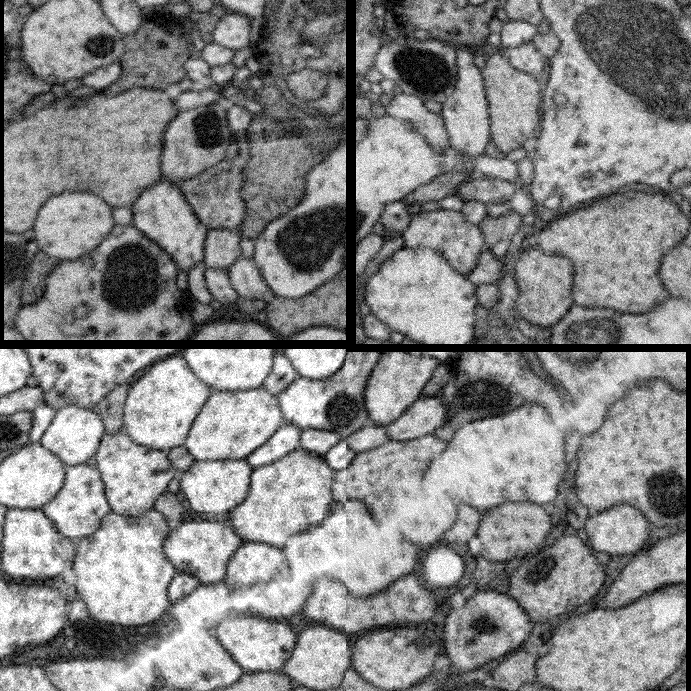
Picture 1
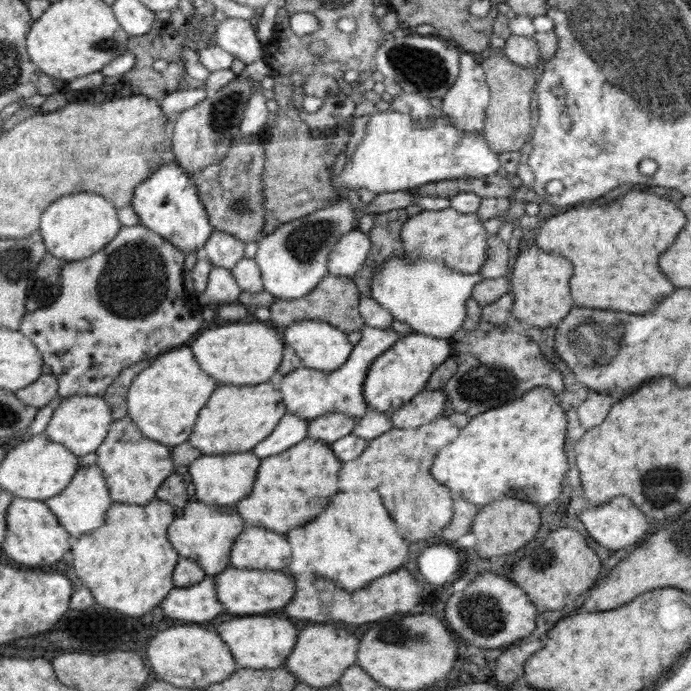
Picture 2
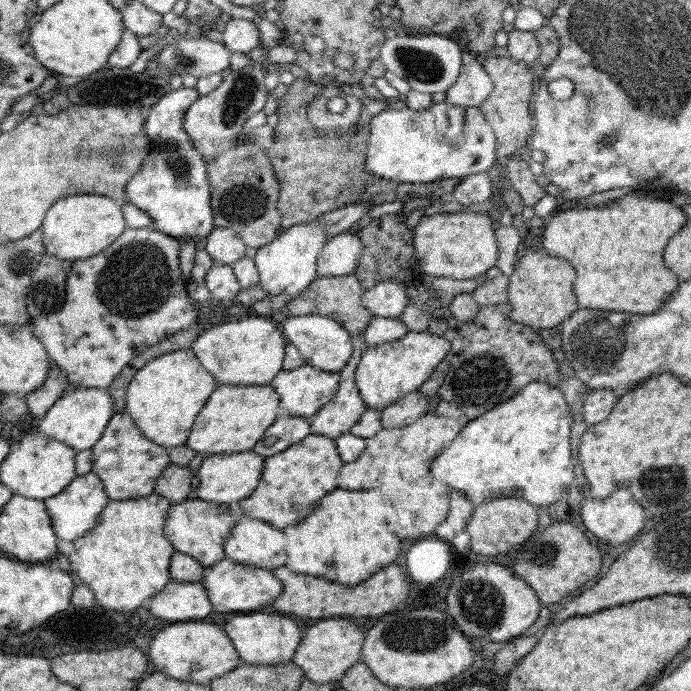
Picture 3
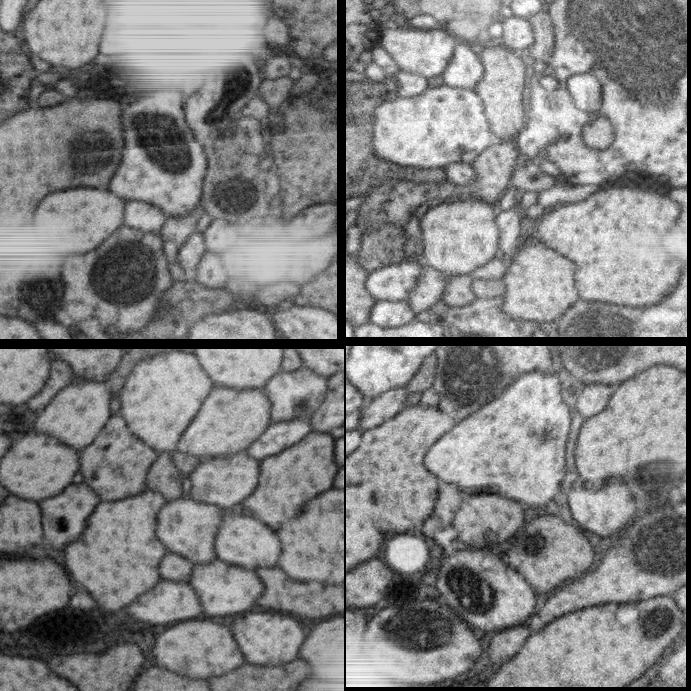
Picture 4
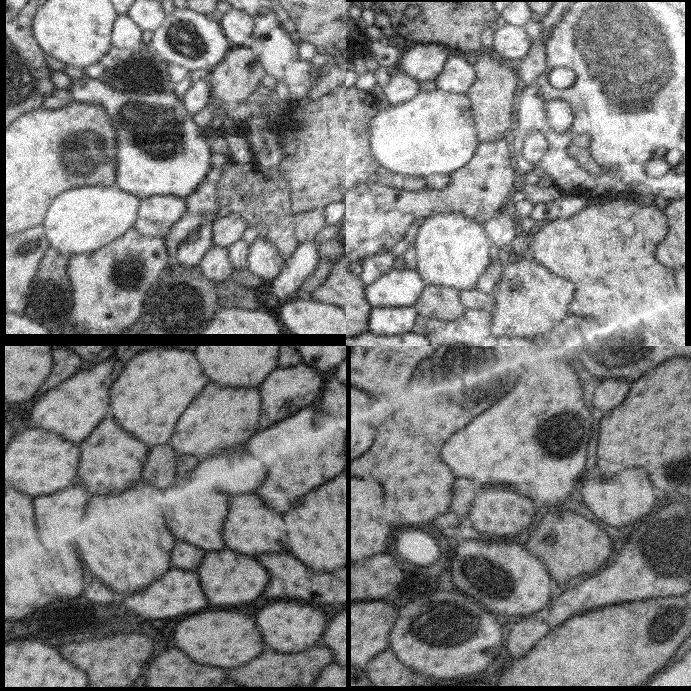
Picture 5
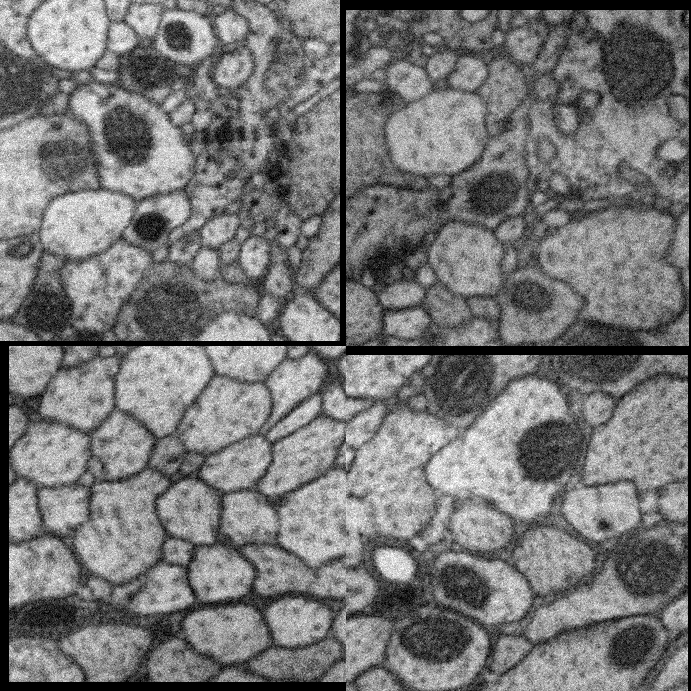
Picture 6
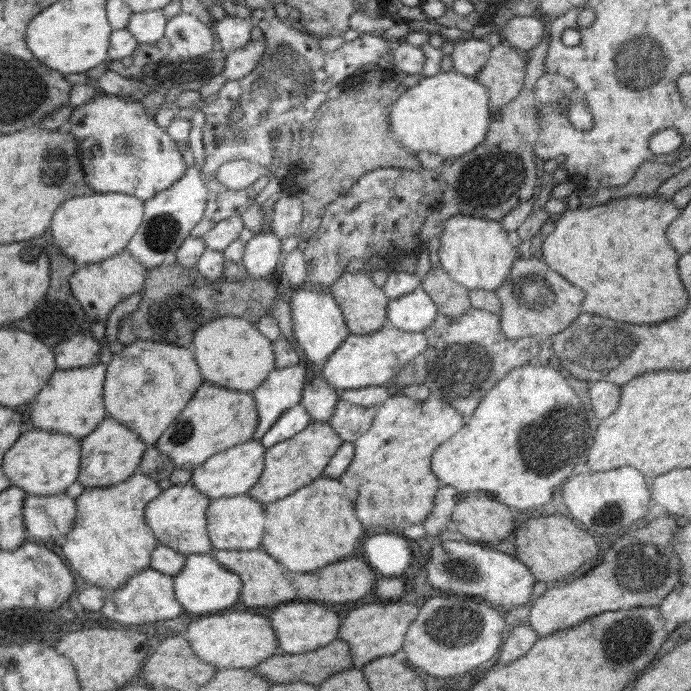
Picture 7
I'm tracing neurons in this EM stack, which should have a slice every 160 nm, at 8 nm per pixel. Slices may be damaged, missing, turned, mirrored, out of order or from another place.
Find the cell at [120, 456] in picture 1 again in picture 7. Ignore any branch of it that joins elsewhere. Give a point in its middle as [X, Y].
[111, 455]

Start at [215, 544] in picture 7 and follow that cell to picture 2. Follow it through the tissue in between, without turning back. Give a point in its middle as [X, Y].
[256, 549]

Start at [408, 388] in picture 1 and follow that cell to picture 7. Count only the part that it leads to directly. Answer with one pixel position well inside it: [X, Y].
[371, 360]

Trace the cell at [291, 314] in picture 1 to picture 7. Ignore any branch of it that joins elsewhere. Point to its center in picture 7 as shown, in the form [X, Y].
[365, 306]

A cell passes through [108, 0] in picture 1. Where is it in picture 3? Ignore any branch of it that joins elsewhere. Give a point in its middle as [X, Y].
[143, 21]

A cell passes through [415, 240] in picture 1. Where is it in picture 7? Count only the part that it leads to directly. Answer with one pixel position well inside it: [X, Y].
[475, 251]

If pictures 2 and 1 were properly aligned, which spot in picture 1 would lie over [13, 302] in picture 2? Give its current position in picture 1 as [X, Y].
[11, 300]

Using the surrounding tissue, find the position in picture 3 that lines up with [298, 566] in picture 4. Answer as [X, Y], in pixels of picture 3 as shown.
[300, 563]

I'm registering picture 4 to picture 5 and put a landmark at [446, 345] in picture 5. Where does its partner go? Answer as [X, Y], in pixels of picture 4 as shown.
[456, 332]

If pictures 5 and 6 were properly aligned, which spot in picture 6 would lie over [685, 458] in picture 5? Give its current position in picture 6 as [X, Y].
[670, 475]

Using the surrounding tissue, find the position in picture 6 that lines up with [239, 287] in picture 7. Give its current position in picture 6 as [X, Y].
[233, 282]

